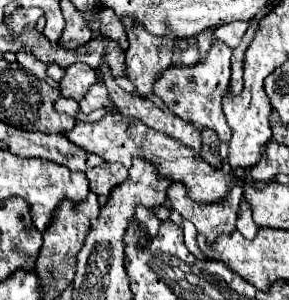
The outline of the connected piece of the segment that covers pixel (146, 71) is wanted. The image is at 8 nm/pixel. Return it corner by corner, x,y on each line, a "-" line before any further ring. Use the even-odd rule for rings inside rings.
134,22
132,30
128,32
128,42
130,42
130,48
126,50
126,72
128,72
128,80
132,80
136,84
138,96
142,96
142,98
152,94
152,82
154,82
154,78
158,78
158,74
162,70
176,66
176,64
194,66
200,60
200,52
198,52
196,44
190,46
188,50
174,50
176,40
158,38
154,34
148,34
140,22

